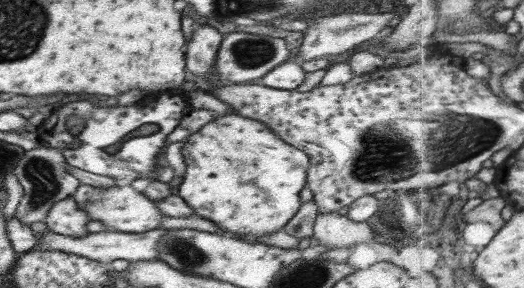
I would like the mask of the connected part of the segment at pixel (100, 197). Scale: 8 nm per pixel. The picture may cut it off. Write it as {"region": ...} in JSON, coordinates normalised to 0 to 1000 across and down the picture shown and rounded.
{"region":[[[223,639],[208,656],[181,656],[170,642],[145,642],[135,684],[151,729],[158,729],[170,764],[189,767],[204,795],[219,795],[239,809],[265,809],[303,792],[311,743],[300,729],[300,712],[277,684],[271,670],[261,670],[242,639]]]}

